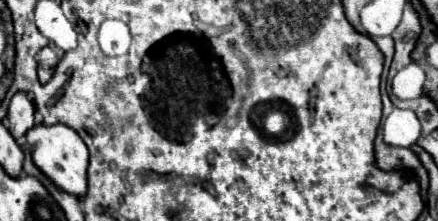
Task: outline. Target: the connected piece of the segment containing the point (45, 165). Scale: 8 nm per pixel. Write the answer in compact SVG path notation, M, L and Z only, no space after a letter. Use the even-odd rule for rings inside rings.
M36 124L26 132L28 144L32 144L34 164L64 192L74 196L86 194L86 168L88 168L88 148L84 140L64 124Z

